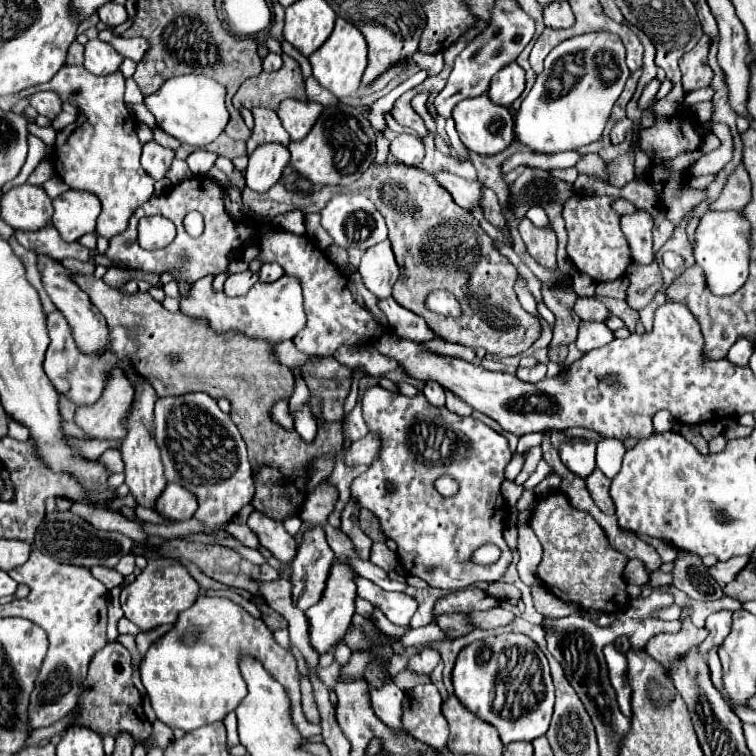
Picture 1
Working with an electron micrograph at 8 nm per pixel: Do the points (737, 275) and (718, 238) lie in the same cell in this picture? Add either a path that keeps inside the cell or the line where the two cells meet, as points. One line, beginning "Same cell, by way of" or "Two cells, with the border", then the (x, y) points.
Same cell, by way of (728, 258)

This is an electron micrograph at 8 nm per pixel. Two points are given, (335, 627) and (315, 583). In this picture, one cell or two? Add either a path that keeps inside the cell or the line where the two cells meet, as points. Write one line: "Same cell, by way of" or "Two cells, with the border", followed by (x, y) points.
Two cells, with the border (305, 612), (312, 608), (313, 605), (316, 605), (321, 600), (321, 597), (324, 596), (326, 582), (336, 560)

